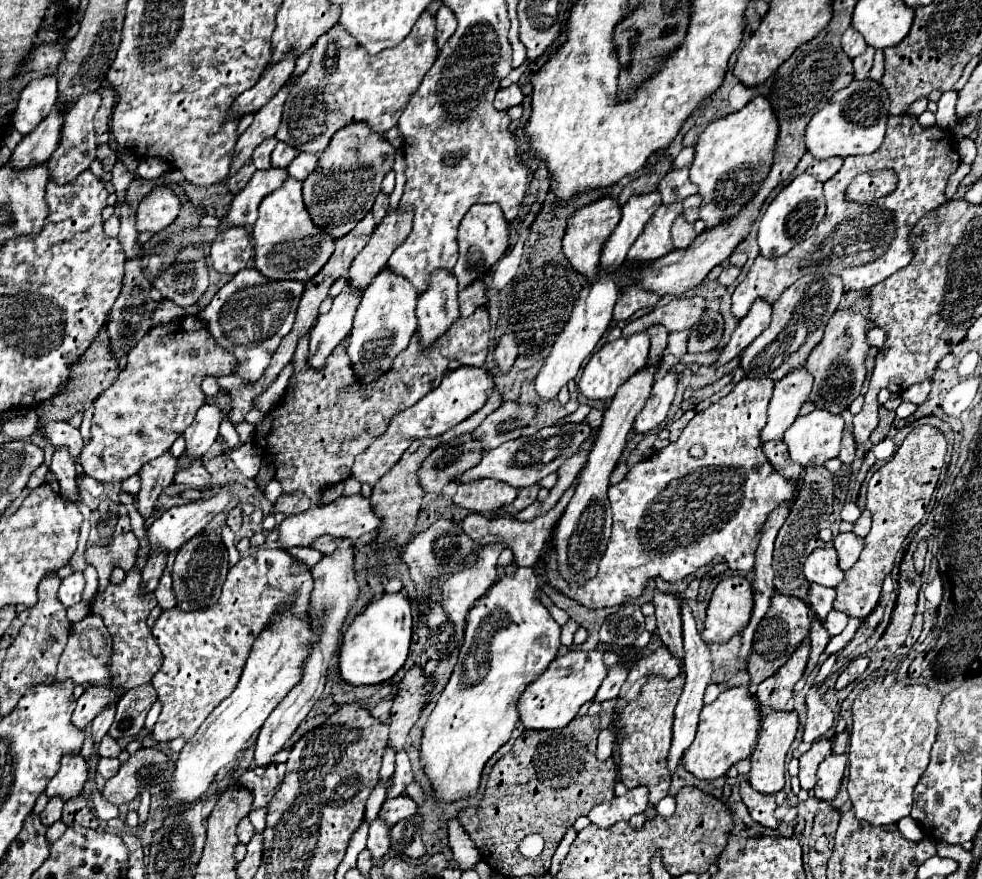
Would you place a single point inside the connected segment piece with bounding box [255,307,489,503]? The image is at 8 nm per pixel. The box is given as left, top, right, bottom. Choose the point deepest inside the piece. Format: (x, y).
(327, 418)

